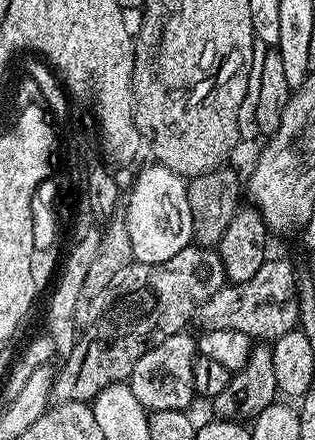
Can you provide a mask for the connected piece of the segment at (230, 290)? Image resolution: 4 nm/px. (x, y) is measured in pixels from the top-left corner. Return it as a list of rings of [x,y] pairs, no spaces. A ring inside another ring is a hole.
[[[266,259],[263,266],[259,266],[255,278],[251,278],[242,284],[229,284],[219,289],[210,300],[204,300],[201,303],[201,309],[198,310],[195,320],[201,323],[202,329],[211,330],[239,330],[247,334],[257,342],[272,342],[277,337],[290,332],[292,328],[298,327],[297,322],[297,286],[298,281],[293,280],[293,268],[285,260]]]

